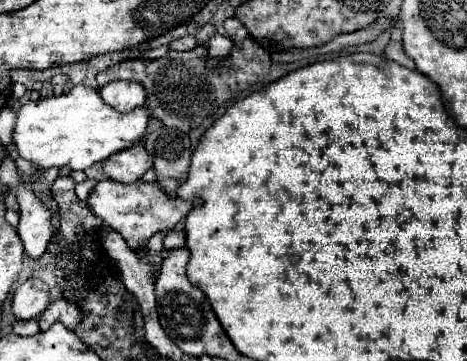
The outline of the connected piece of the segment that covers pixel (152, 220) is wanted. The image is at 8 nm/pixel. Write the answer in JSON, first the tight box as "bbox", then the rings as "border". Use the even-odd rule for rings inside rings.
{"bbox":[87,179,201,249],"border":[[[103,179],[97,183],[97,187],[87,197],[89,209],[97,217],[101,217],[109,229],[121,233],[121,237],[125,239],[125,243],[131,249],[145,247],[147,241],[151,239],[151,235],[155,235],[157,231],[161,231],[161,233],[171,231],[199,203],[201,203],[201,199],[183,201],[179,197],[167,197],[165,189],[157,181],[155,183],[137,181],[131,185],[125,185],[125,183],[113,181],[113,179]]]}

